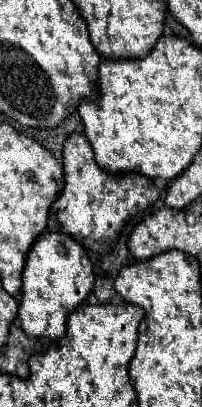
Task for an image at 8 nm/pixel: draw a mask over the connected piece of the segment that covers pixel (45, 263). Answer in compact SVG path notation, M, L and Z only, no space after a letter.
M44 233L30 249L26 267L22 273L22 299L20 299L20 327L28 337L48 337L48 339L60 339L66 333L66 317L84 303L84 299L92 293L94 287L94 267L88 259L88 253L82 245L74 243L70 235L62 233Z

